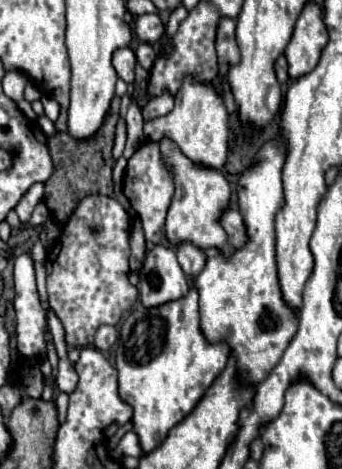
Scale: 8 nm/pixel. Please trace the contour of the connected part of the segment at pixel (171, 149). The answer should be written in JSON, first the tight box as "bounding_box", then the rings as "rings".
{"bounding_box":[161,138,233,256],"rings":[[[169,138],[161,140],[161,152],[165,154],[167,162],[173,166],[173,180],[175,180],[175,196],[171,202],[171,208],[167,212],[167,224],[165,224],[165,236],[173,246],[181,246],[183,242],[189,242],[201,250],[217,248],[225,256],[233,254],[233,246],[227,240],[227,232],[221,226],[221,214],[229,206],[231,188],[225,176],[213,168],[195,166],[187,156],[181,154],[177,144]]]}

